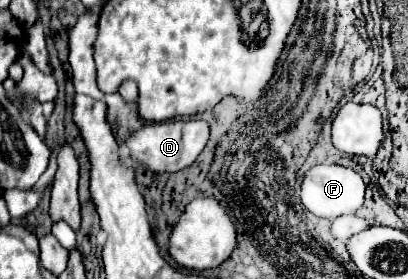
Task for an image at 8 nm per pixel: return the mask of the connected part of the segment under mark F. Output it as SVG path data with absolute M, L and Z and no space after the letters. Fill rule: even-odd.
M315 165L305 173L305 179L301 183L301 203L307 211L311 211L317 217L339 217L345 213L355 213L361 209L365 201L365 183L359 173L355 173L351 167L343 165Z

